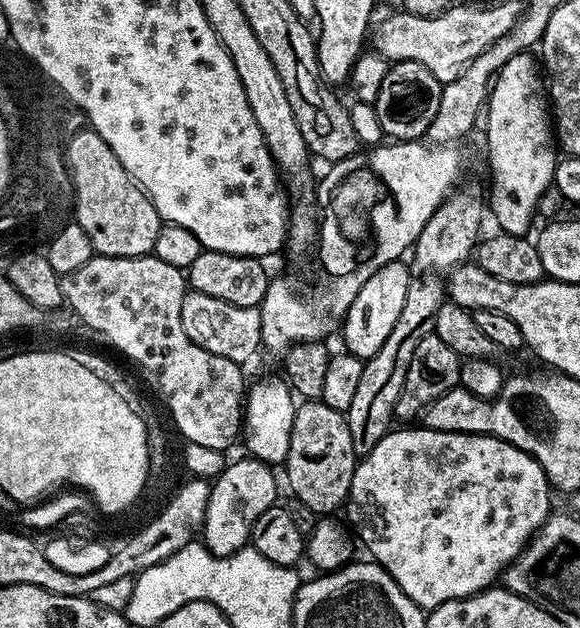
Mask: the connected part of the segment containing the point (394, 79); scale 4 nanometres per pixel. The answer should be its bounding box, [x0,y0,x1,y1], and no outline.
[374,61,443,141]

